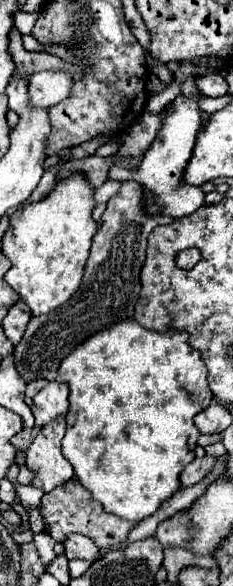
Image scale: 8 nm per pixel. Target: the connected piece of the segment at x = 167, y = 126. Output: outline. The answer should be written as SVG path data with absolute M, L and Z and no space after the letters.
M178 96L172 102L172 112L164 118L164 124L162 124L158 136L150 144L150 148L140 164L140 170L129 172L123 167L113 166L107 180L142 182L142 186L150 192L152 202L158 206L160 216L182 218L186 214L196 212L204 204L204 192L198 186L184 182L184 170L192 158L192 148L196 142L198 128L200 128L200 108L198 108L196 100L186 98L186 96Z

